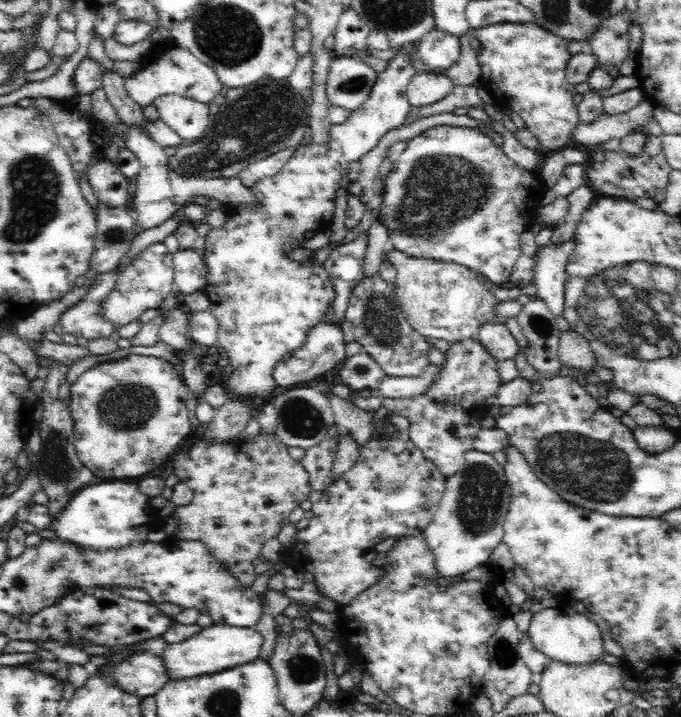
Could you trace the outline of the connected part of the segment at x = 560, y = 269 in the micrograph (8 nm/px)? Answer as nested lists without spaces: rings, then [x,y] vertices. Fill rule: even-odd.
[[[572,240],[568,243],[550,242],[540,246],[532,254],[534,277],[533,284],[537,288],[536,298],[544,300],[548,309],[556,315],[562,315],[566,266],[569,257],[574,253]]]

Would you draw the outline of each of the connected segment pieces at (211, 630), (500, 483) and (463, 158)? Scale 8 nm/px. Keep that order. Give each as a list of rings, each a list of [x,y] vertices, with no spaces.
[[[212,624],[210,627],[204,627],[202,632],[189,636],[186,640],[166,643],[162,652],[157,656],[164,665],[168,681],[175,682],[228,671],[240,664],[258,660],[262,643],[262,635],[252,627],[236,628]]]
[[[472,449],[465,454],[464,468],[447,476],[445,493],[436,514],[422,535],[431,552],[437,576],[454,578],[483,566],[503,542],[503,524],[511,504],[511,488],[505,470],[492,455]]]
[[[447,124],[427,128],[422,134],[416,135],[408,141],[402,154],[393,162],[393,169],[387,174],[384,180],[384,190],[382,190],[382,200],[374,204],[375,220],[388,229],[389,247],[404,253],[412,259],[426,259],[436,261],[446,261],[460,264],[468,268],[472,273],[482,274],[486,280],[490,280],[495,286],[509,286],[512,284],[512,272],[516,261],[523,252],[519,246],[520,234],[530,227],[530,222],[538,217],[536,206],[547,188],[543,186],[540,175],[525,171],[516,165],[501,150],[501,147],[494,146],[490,137],[482,135],[478,128],[458,128]]]

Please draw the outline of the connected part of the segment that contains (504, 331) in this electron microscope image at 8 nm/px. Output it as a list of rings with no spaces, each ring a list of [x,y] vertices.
[[[488,324],[482,326],[477,336],[478,341],[484,345],[484,349],[496,357],[499,361],[516,360],[520,354],[520,346],[513,338],[506,326]]]

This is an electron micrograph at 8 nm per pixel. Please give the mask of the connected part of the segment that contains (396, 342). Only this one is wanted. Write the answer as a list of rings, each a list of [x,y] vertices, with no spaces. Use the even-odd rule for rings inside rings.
[[[379,274],[372,278],[360,277],[360,284],[354,288],[348,300],[343,322],[350,324],[355,340],[374,357],[388,376],[415,377],[428,365],[426,354],[431,344],[406,323],[396,298],[396,290],[397,284],[386,284]]]

